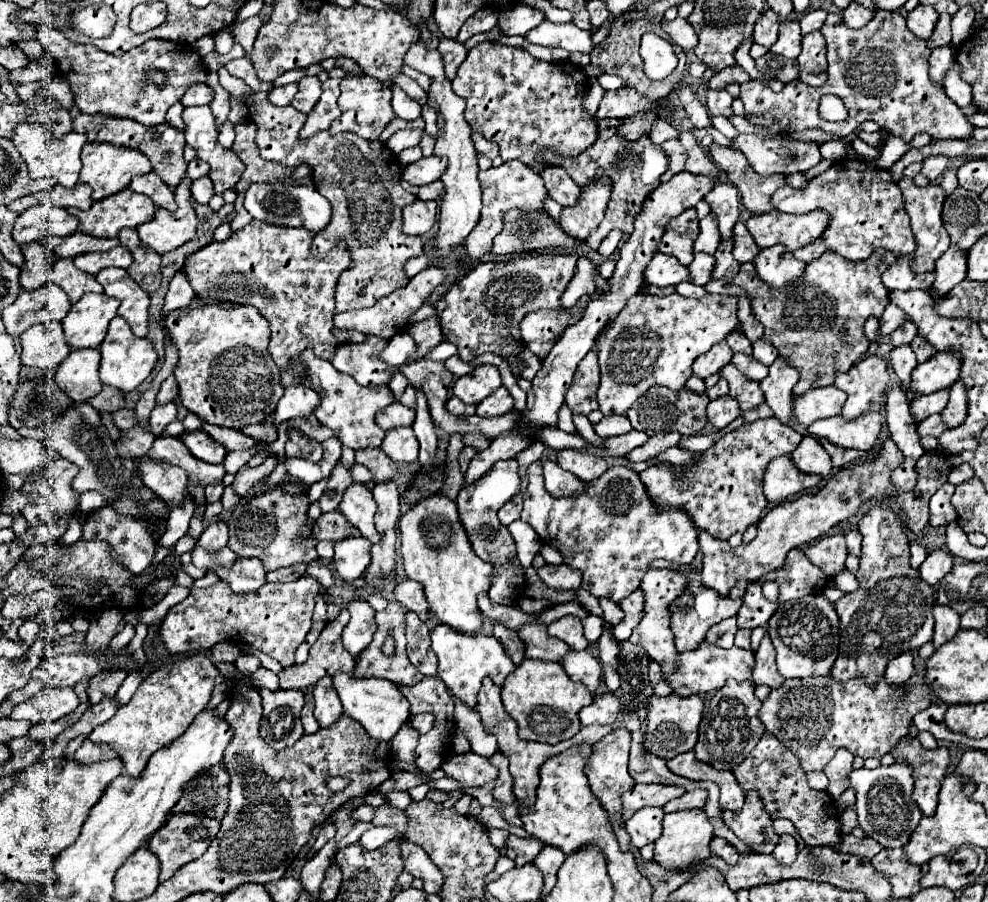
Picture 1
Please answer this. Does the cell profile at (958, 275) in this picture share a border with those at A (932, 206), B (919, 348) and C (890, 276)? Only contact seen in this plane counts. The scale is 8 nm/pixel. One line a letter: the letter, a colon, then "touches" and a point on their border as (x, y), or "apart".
A: touches (939, 257)
B: apart
C: touches (934, 279)

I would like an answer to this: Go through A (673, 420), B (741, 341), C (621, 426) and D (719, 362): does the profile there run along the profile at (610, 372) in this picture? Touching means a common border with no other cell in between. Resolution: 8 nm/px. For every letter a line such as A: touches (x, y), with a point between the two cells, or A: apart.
A: touches (648, 389)
B: touches (729, 333)
C: touches (614, 414)
D: touches (704, 353)

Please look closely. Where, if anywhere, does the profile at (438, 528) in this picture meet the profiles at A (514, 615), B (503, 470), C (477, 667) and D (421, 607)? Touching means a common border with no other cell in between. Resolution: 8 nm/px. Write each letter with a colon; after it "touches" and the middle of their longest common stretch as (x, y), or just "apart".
A: touches (476, 601)
B: touches (471, 545)
C: touches (456, 629)
D: touches (424, 594)

